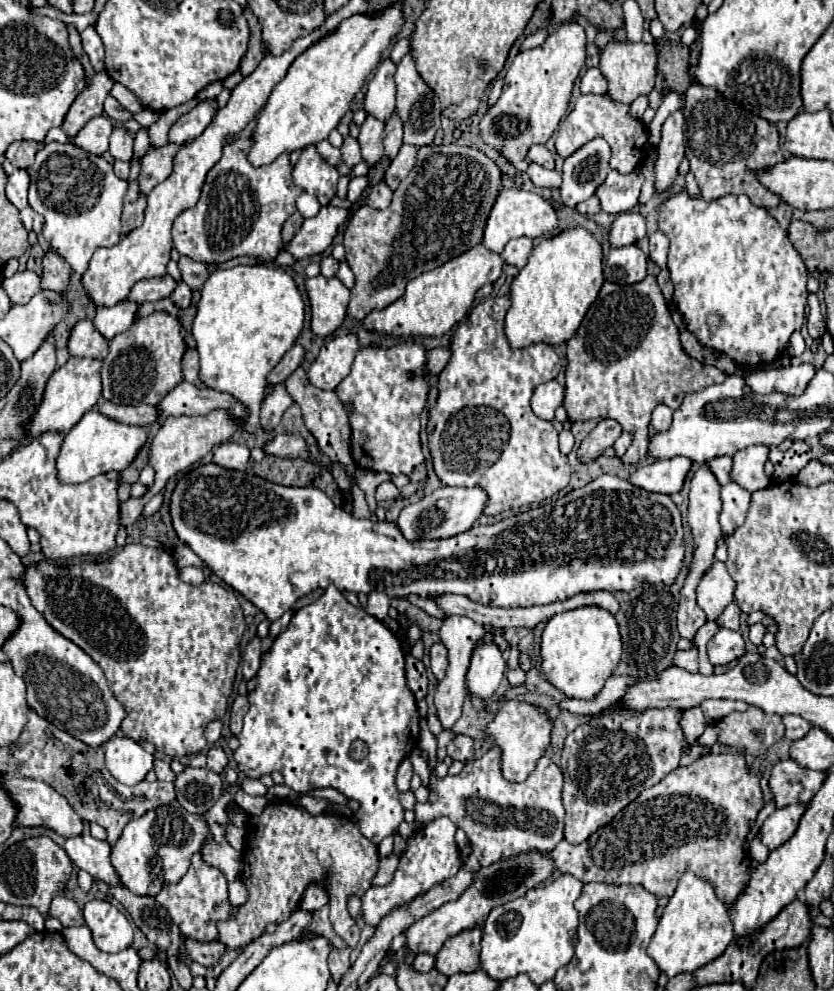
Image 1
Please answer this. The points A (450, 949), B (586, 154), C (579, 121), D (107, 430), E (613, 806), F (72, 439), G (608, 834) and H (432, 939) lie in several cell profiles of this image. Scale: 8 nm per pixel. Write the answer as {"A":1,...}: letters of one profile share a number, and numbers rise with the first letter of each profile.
{"A":1,"B":2,"C":3,"D":4,"E":5,"F":4,"G":6,"H":7}

